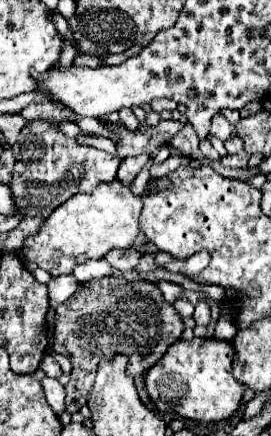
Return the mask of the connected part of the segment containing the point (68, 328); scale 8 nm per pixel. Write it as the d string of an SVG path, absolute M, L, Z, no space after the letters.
M102 277L102 279L92 279L86 283L80 283L78 291L64 301L56 309L56 323L54 323L54 351L68 357L72 363L72 373L70 381L66 385L66 411L74 413L82 405L86 405L92 385L94 385L94 375L98 371L100 359L112 359L114 355L124 355L128 357L128 375L144 375L164 353L166 349L180 339L184 325L180 315L174 311L170 303L166 303L158 295L158 287L148 281L126 281L124 277Z

